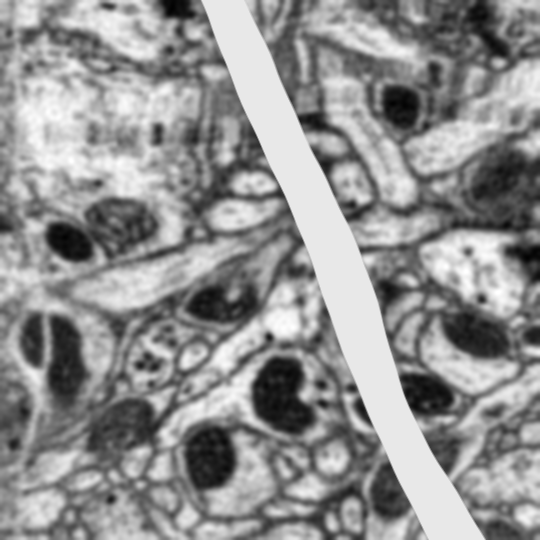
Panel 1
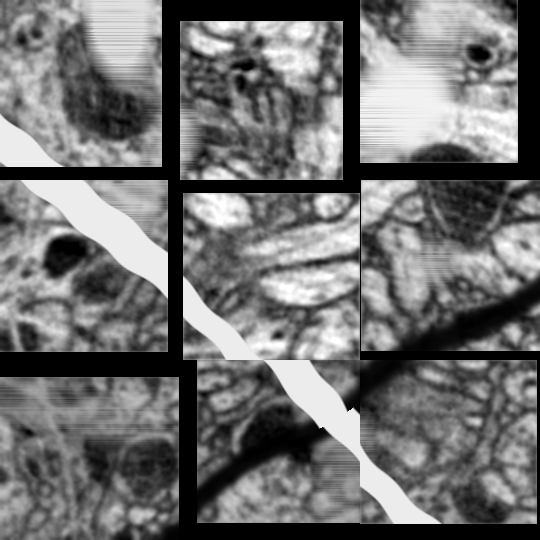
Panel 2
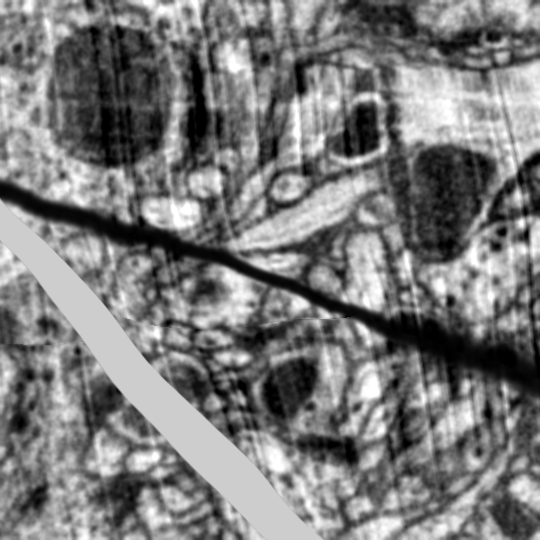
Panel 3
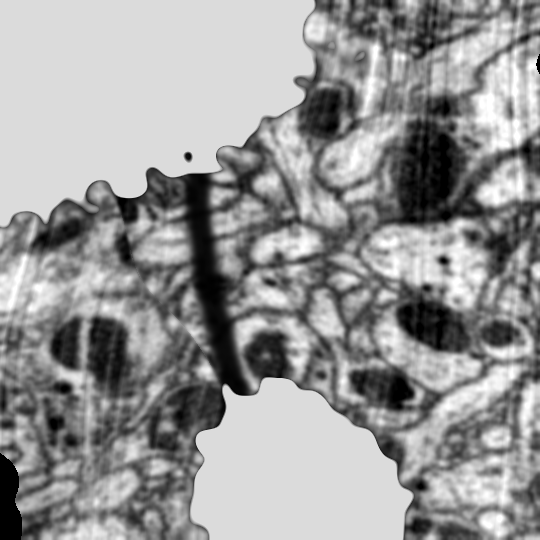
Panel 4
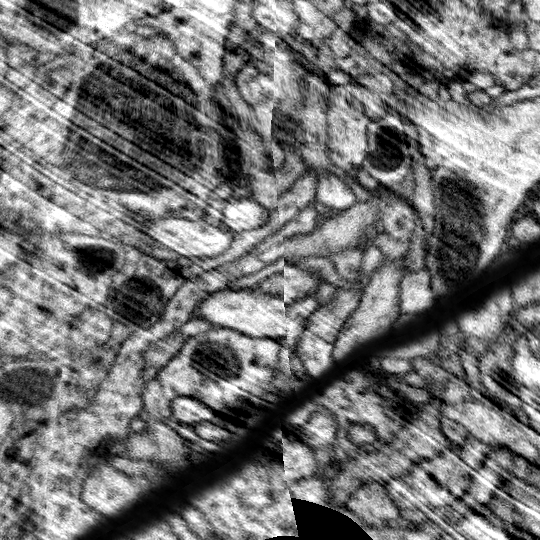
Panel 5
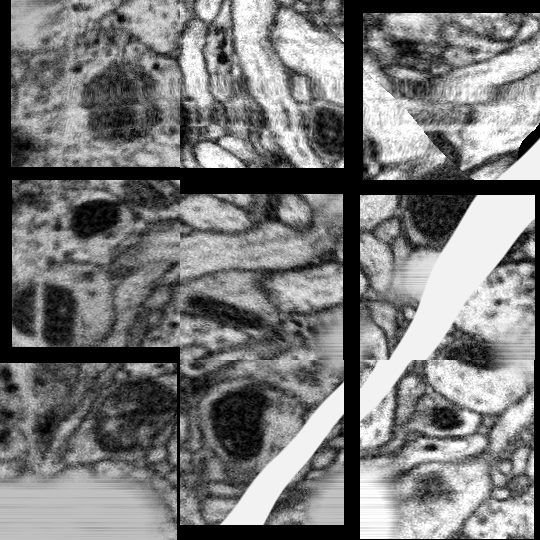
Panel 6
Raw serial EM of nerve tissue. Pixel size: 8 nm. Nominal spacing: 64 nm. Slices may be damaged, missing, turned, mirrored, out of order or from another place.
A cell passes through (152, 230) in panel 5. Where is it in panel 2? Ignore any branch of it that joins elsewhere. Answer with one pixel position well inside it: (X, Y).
(226, 208)

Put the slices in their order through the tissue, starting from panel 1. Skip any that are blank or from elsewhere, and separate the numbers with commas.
1, 4, 6, 2, 3, 5

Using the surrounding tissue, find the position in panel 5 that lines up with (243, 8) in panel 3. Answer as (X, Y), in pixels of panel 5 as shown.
(265, 43)

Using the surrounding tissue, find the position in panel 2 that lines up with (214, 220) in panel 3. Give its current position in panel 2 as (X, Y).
(253, 219)

